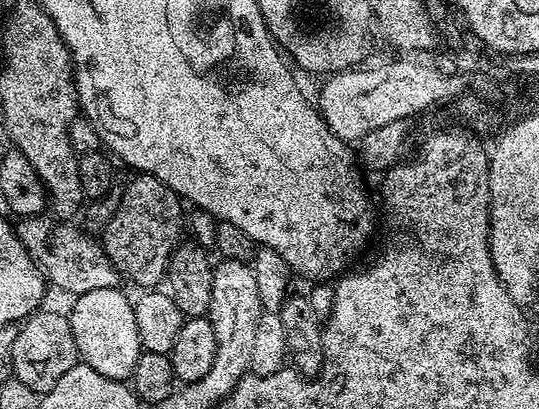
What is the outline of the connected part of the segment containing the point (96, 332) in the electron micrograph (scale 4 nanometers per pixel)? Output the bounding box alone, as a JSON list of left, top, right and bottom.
[67,287,143,381]

